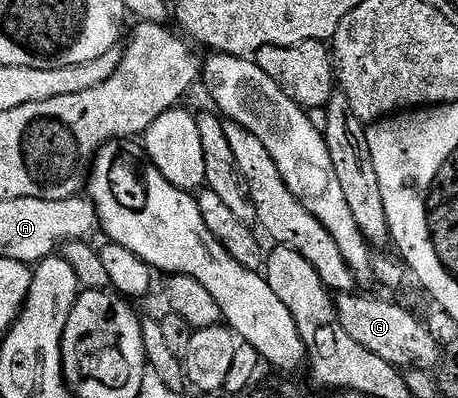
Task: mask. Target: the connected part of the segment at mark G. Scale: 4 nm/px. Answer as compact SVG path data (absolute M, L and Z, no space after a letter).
M356 292L341 293L334 298L335 310L339 316L341 327L345 327L345 335L349 335L365 351L373 351L373 355L381 355L385 363L394 365L400 371L409 369L421 369L424 371L435 371L441 365L441 345L435 342L435 337L410 313L407 309L402 309L399 305L394 305L391 301L378 301L377 298L357 297Z

